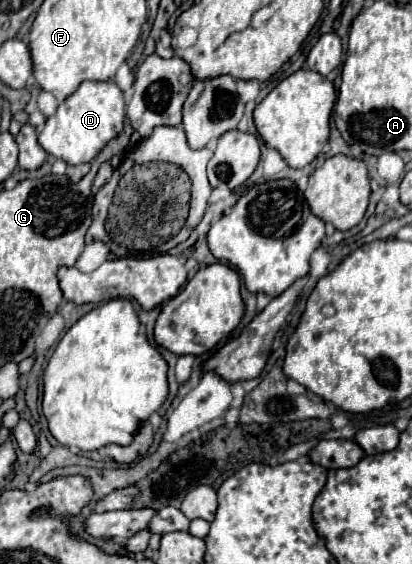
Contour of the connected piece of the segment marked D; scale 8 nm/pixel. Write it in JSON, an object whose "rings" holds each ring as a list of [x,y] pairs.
{"rings":[[[85,81],[71,97],[67,97],[53,117],[47,119],[39,133],[41,147],[67,165],[93,161],[99,151],[123,131],[125,101],[123,91],[113,81]]]}

